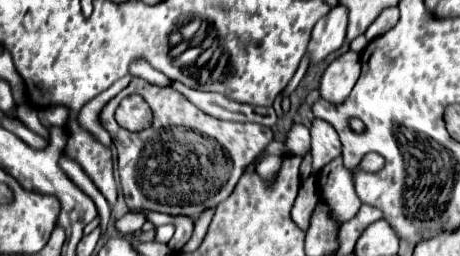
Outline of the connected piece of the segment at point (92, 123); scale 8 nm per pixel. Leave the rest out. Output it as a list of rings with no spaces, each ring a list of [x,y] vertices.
[[[121,77],[119,81],[115,81],[109,89],[105,89],[103,93],[99,93],[97,97],[93,97],[87,105],[83,105],[83,109],[79,111],[79,125],[83,125],[87,129],[87,133],[95,133],[95,137],[99,137],[99,141],[103,141],[107,147],[111,147],[111,137],[109,133],[99,125],[99,111],[103,109],[103,105],[115,97],[123,85],[129,83],[131,77]]]

